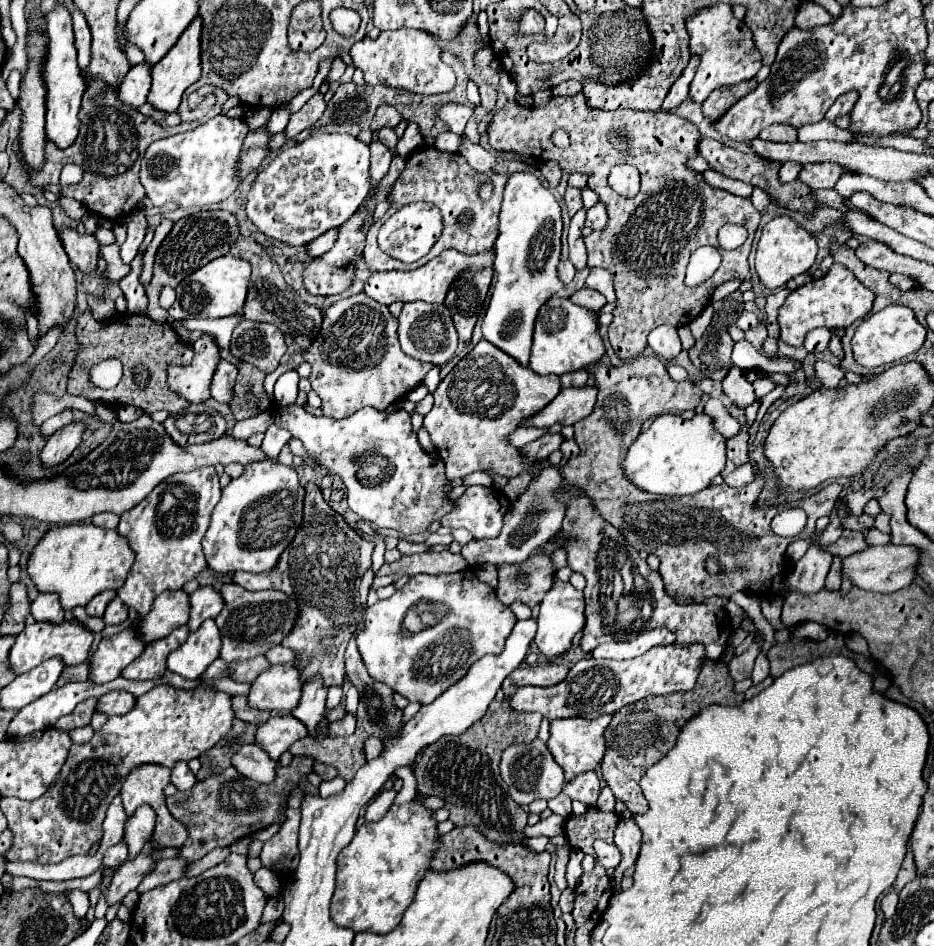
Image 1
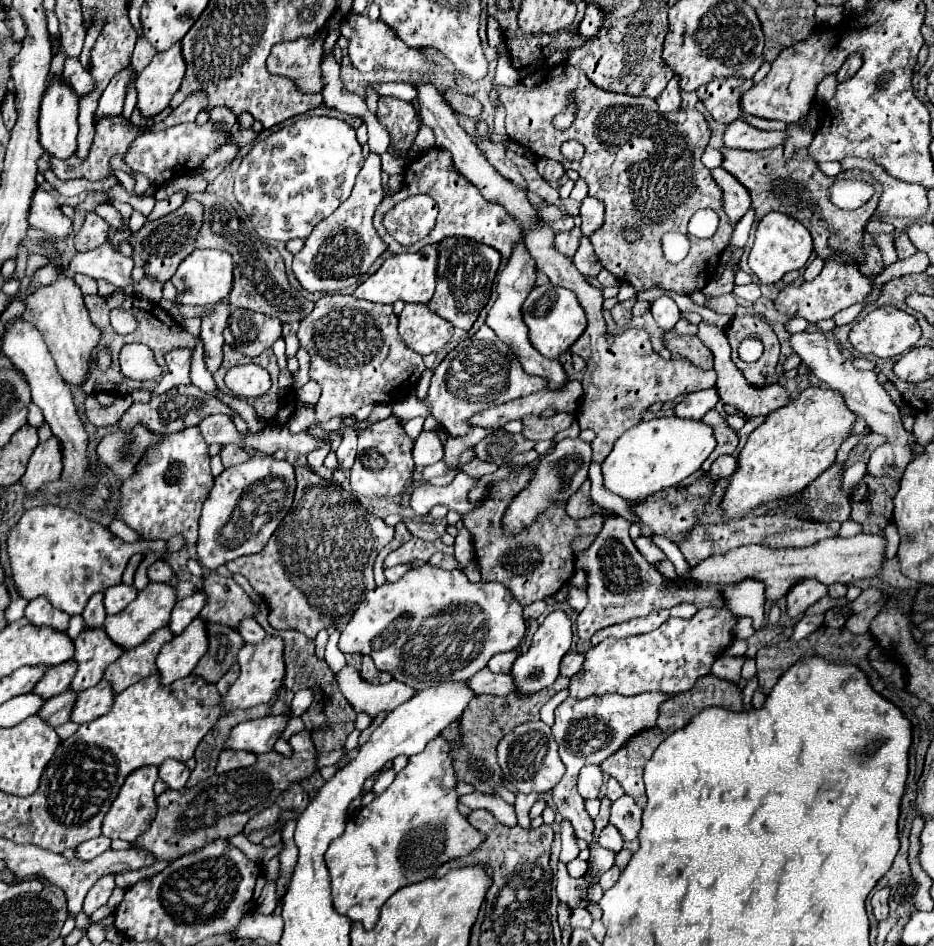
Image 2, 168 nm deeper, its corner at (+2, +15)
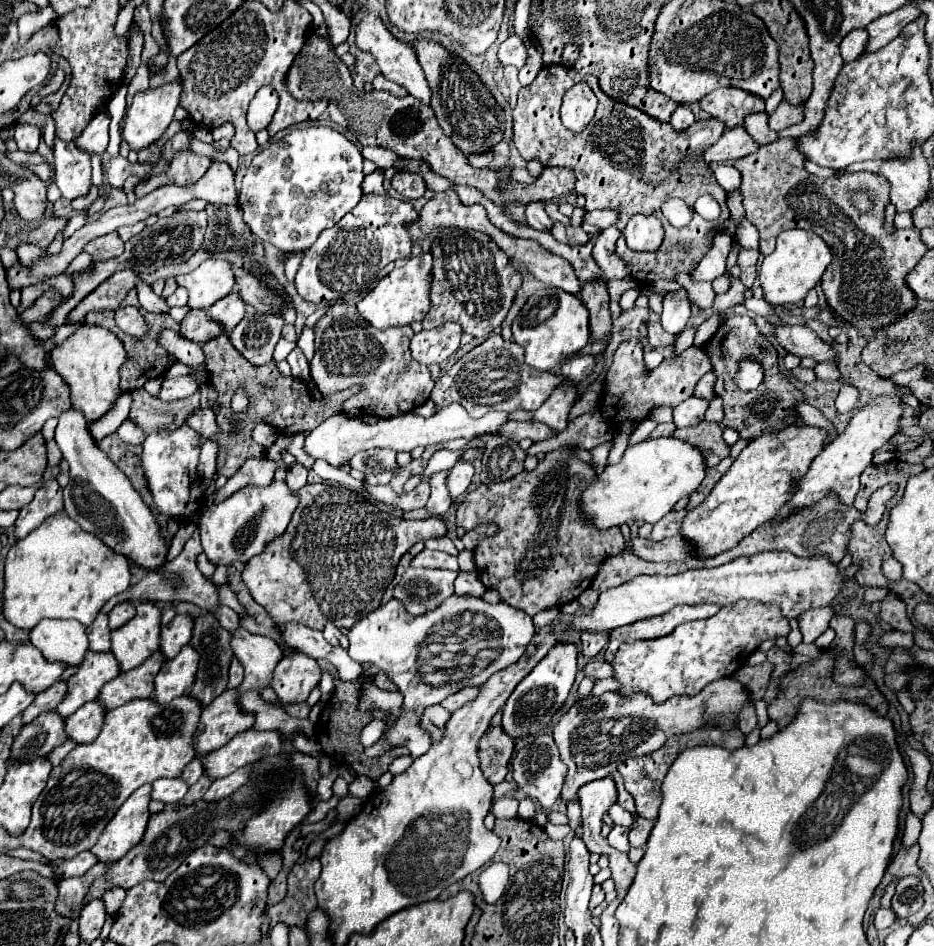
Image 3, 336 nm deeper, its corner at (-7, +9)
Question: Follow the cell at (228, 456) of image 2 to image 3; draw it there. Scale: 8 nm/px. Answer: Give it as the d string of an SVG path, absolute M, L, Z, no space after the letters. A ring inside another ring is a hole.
M248 459L240 471L228 479L228 483L216 491L216 503L228 499L230 495L234 495L238 489L246 487L246 485L268 485L274 479L274 473L277 469L286 469L287 466L282 462L268 461L268 459Z

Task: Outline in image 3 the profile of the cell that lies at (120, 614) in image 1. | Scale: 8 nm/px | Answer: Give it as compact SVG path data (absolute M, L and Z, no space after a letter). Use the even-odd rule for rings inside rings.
M118 603L118 605L110 611L110 615L108 615L108 619L110 619L110 629L114 631L114 629L122 627L122 625L128 623L134 615L136 615L136 609L134 609L132 603Z

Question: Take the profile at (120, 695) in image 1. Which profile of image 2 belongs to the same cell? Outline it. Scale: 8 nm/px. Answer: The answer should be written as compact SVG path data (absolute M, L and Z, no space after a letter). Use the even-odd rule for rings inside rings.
M103 679L95 687L81 691L77 695L77 703L73 707L71 719L75 723L87 723L87 721L107 713L113 705L113 699L115 699L115 693L111 689L111 683Z

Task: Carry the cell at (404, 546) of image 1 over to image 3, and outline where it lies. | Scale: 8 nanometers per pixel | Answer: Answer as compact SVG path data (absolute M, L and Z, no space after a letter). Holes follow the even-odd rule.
M434 537L434 539L428 539L426 543L424 543L428 549L440 549L440 551L444 551L444 553L450 553L450 555L459 554L456 551L456 547L454 547L454 543L452 543L452 539L448 539L448 537Z

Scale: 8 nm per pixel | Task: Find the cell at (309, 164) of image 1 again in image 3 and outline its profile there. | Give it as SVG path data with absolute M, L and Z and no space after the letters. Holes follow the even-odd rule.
M304 127L294 129L282 139L270 143L252 159L242 179L242 193L238 195L238 203L244 211L246 225L258 239L268 241L286 253L306 251L324 229L336 225L358 205L362 199L362 179L362 155L354 143L330 127Z

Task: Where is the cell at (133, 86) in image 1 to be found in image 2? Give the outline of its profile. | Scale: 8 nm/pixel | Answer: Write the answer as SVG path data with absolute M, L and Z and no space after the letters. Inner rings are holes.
M125 67L123 71L119 71L111 83L107 85L107 89L103 91L101 99L99 99L99 107L95 111L95 119L97 117L109 117L109 115L119 115L123 111L123 101L127 95L127 85L135 85L135 69L133 67Z

